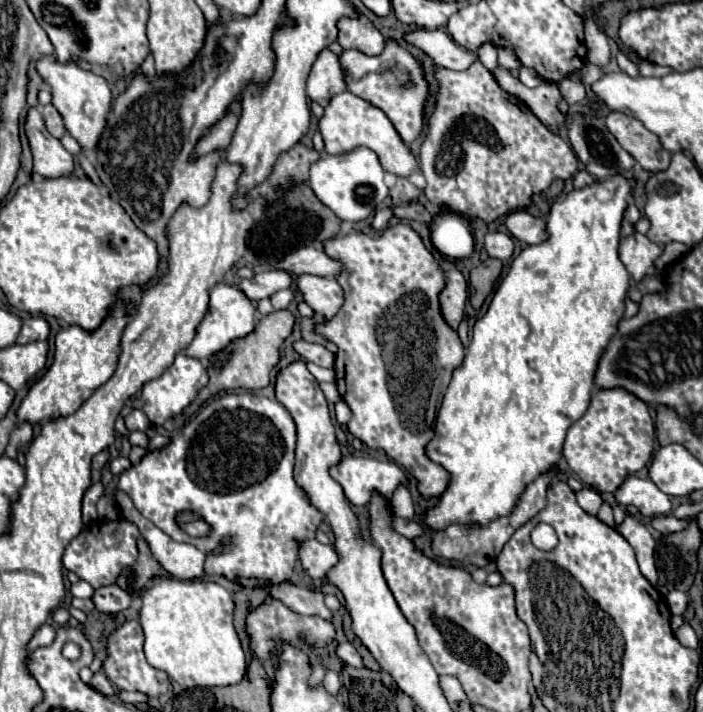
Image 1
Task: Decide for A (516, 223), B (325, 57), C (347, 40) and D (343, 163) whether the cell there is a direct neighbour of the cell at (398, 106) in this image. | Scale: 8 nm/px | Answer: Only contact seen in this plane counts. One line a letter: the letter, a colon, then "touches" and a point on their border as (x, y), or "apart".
A: apart
B: touches (343, 72)
C: touches (365, 53)
D: apart

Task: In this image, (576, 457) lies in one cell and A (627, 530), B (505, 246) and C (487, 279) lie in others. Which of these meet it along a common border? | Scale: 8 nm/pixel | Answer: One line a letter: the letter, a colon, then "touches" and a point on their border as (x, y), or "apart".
A: apart
B: apart
C: apart

